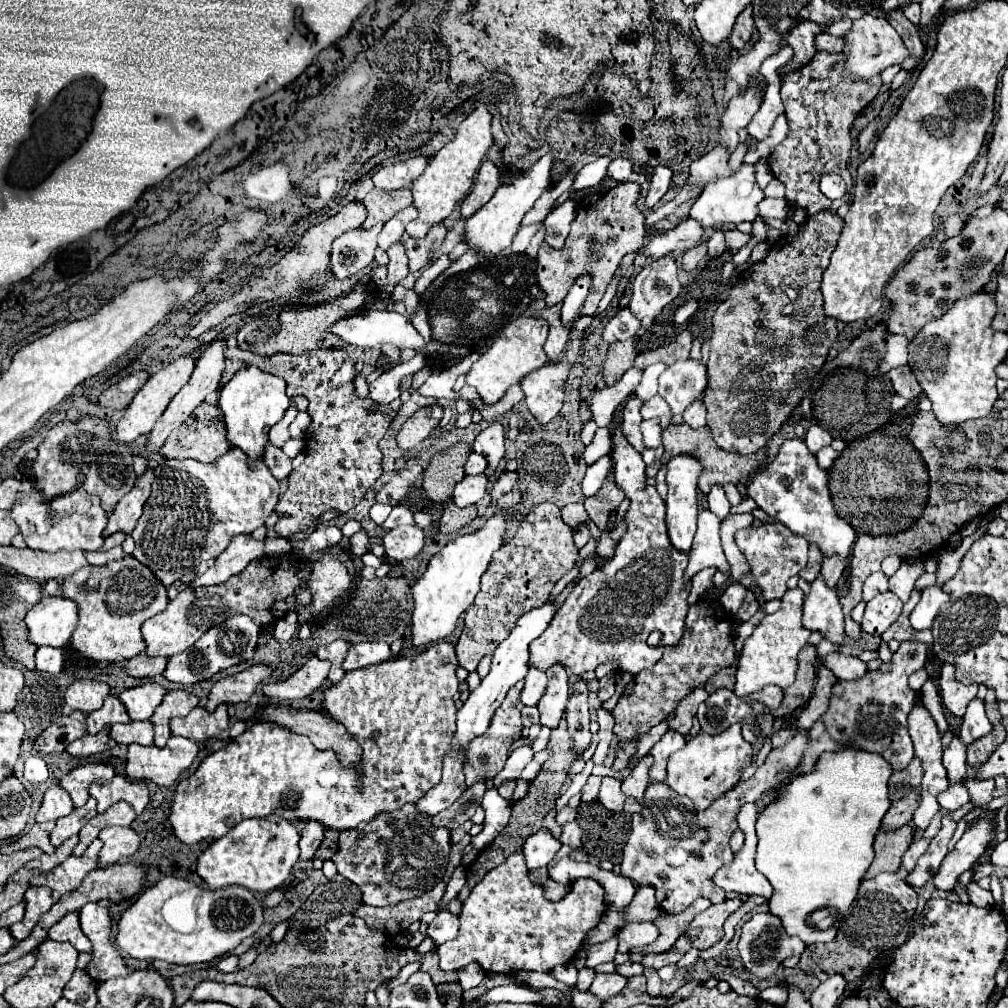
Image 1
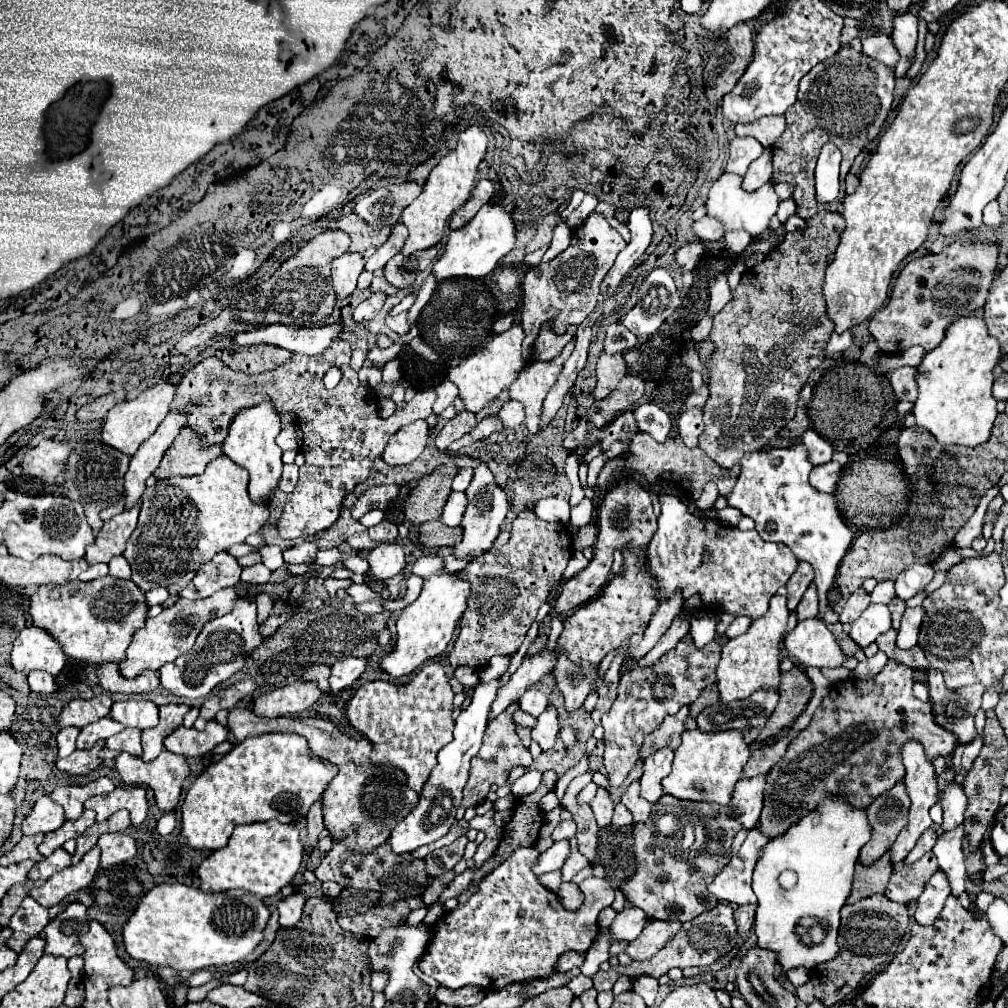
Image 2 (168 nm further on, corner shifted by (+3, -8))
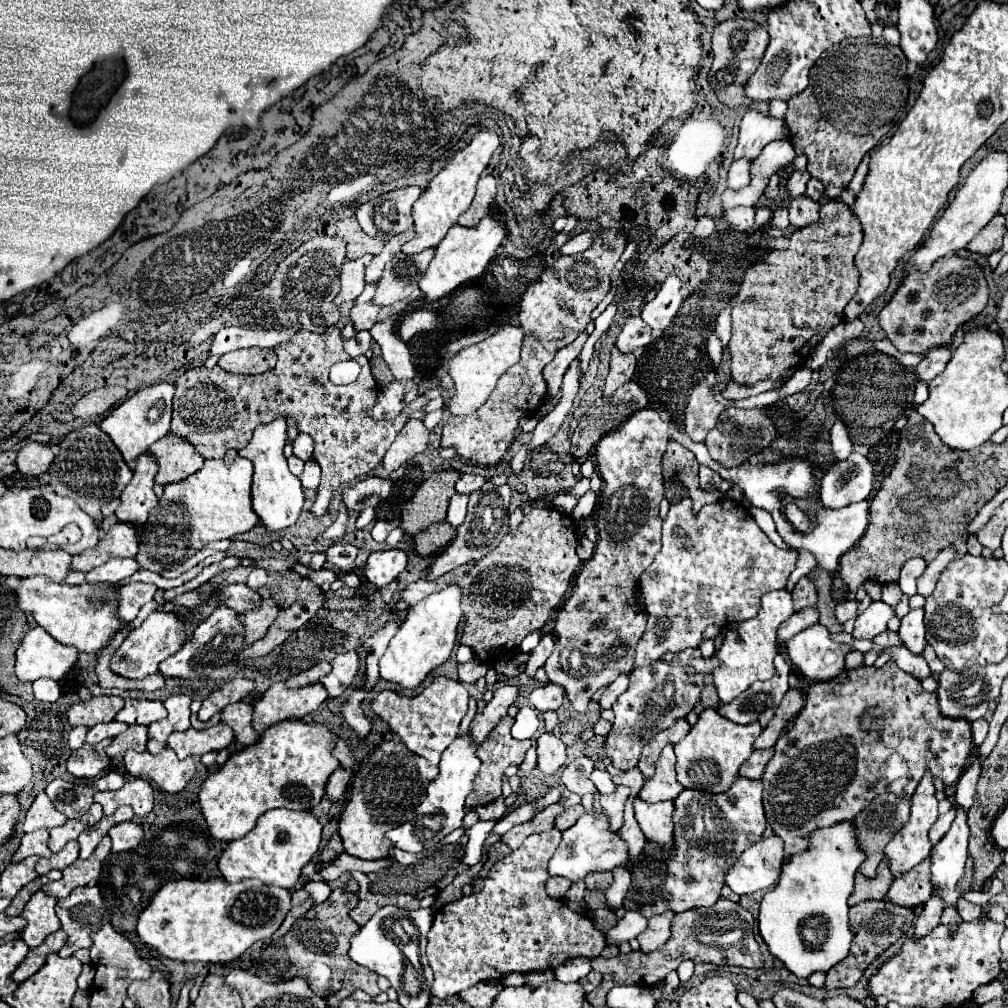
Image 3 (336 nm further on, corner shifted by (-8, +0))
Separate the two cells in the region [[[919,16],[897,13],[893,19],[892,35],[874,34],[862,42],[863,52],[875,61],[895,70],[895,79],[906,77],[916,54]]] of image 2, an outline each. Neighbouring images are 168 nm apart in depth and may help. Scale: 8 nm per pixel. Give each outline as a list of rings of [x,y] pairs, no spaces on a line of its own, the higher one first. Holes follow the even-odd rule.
[[[897,13],[893,19],[892,42],[899,54],[895,70],[895,79],[906,77],[916,54],[916,43],[918,42],[919,16],[912,13]]]
[[[874,34],[861,40],[863,52],[875,61],[883,62],[883,65],[895,68],[899,54],[892,42],[891,36],[886,34]]]

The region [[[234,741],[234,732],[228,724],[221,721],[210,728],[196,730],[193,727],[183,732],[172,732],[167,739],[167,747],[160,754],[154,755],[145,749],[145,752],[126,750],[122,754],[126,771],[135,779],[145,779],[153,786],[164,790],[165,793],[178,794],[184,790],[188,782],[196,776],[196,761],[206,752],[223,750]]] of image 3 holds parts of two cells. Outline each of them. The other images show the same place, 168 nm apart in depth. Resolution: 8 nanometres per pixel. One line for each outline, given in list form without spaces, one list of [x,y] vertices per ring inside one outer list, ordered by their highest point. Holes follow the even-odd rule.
[[[221,721],[210,728],[196,730],[193,727],[183,732],[172,732],[167,739],[167,747],[175,750],[180,760],[188,757],[200,758],[206,752],[223,750],[234,741],[234,732]]]
[[[164,748],[160,754],[126,750],[122,754],[126,771],[135,779],[145,779],[165,793],[178,794],[196,776],[197,758],[180,760],[175,750]]]

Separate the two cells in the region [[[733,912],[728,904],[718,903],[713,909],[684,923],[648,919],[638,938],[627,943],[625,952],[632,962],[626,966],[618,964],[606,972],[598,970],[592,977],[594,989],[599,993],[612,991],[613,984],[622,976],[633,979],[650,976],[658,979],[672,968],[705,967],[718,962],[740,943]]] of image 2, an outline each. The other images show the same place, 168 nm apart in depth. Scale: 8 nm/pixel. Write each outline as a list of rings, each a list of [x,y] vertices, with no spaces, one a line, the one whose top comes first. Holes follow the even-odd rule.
[[[718,903],[713,909],[693,918],[688,922],[682,923],[681,929],[670,938],[666,945],[658,950],[652,958],[644,961],[632,961],[626,966],[613,966],[608,971],[598,970],[592,977],[593,987],[600,992],[612,991],[612,986],[622,976],[636,979],[640,976],[650,976],[654,979],[667,974],[672,968],[685,969],[692,967],[710,966],[721,960],[723,956],[729,954],[730,950],[740,943],[738,927],[733,918],[734,910],[726,903]]]
[[[648,919],[641,934],[627,943],[625,952],[632,961],[652,958],[681,929],[682,923]]]

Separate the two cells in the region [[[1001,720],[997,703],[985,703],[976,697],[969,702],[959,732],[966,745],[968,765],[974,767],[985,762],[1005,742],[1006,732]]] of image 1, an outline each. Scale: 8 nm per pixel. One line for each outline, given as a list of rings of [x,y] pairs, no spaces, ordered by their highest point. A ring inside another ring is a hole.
[[[974,698],[967,705],[964,717],[961,719],[959,735],[962,743],[969,745],[992,730],[991,721],[986,715],[986,703],[981,698]]]
[[[986,703],[986,715],[991,721],[992,730],[977,741],[966,745],[966,762],[972,767],[985,762],[1006,740],[1006,732],[997,703]]]

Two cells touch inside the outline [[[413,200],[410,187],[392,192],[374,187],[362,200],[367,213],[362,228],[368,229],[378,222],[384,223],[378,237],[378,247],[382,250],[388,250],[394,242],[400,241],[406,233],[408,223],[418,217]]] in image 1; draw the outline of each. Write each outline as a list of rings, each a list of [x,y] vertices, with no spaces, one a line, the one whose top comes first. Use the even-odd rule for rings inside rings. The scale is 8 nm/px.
[[[377,187],[372,188],[369,194],[365,196],[365,199],[362,200],[367,213],[362,228],[368,229],[378,224],[378,222],[388,222],[399,211],[404,210],[405,207],[413,203],[413,200],[410,187],[395,189],[392,192],[386,192]]]
[[[413,203],[399,211],[396,216],[384,223],[383,229],[379,233],[378,247],[381,247],[382,250],[388,250],[394,242],[400,241],[406,233],[408,223],[417,217],[418,211]]]

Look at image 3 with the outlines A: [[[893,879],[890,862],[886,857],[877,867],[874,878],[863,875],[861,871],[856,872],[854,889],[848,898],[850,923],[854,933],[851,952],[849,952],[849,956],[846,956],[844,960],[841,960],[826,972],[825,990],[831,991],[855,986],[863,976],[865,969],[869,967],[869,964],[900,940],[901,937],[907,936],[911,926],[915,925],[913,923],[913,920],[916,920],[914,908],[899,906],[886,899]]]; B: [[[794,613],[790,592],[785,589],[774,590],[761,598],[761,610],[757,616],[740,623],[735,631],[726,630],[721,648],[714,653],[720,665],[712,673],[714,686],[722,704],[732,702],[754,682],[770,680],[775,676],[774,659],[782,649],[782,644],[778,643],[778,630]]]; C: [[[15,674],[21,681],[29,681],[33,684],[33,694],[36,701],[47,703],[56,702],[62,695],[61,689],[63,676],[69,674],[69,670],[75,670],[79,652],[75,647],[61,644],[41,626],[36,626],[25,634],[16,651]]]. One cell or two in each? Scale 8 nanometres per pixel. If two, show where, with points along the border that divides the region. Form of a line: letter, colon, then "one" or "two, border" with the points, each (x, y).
A: two, border (885, 899), (864, 899), (850, 907)
B: one
C: two, border (61, 682), (50, 677), (39, 677), (32, 683)

